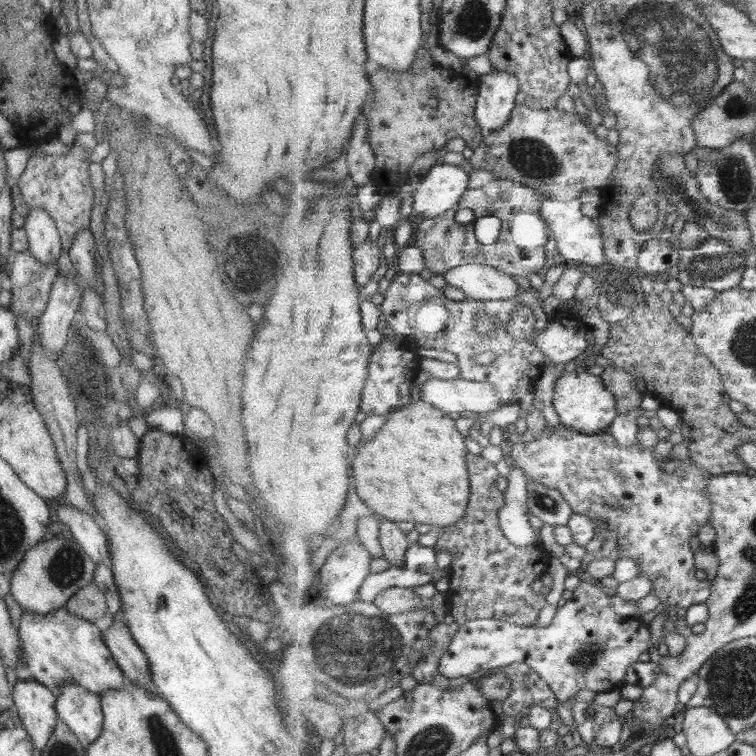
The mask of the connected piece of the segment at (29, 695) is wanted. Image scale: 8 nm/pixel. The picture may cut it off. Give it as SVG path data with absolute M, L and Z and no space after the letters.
M18 680L12 687L12 708L30 738L33 750L41 752L58 718L54 709L57 696L34 680Z

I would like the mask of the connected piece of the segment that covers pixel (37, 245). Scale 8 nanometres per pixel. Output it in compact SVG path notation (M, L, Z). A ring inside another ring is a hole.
M29 210L22 226L28 242L26 250L39 262L56 264L62 242L54 220L42 210Z

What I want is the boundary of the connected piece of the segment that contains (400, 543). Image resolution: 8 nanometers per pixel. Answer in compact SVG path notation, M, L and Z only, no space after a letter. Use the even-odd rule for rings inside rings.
M383 519L379 523L379 542L382 548L382 558L390 562L391 566L399 566L406 559L407 533L398 527L397 522Z

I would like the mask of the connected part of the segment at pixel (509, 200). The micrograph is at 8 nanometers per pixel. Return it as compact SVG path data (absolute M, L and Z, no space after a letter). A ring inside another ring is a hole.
M474 170L470 174L470 184L461 203L455 209L449 210L446 214L435 219L424 220L417 228L416 245L422 248L426 258L426 268L433 272L435 276L445 276L451 269L466 264L491 265L507 275L519 275L527 278L531 272L542 275L541 268L545 266L545 244L549 240L550 228L541 215L541 204L544 202L543 194L533 190L532 187L524 186L521 182L515 182L512 179L497 179L495 175L487 170ZM470 209L474 213L475 220L485 216L497 216L501 218L502 231L499 240L495 245L484 245L478 241L476 235L475 220L469 224L459 224L454 220L458 210Z

